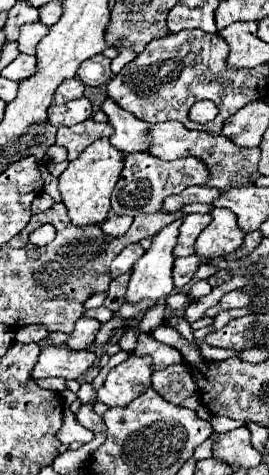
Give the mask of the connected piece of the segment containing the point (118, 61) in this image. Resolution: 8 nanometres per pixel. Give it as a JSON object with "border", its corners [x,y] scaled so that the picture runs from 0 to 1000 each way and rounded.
{"border":[[[454,105],[424,126],[416,126],[416,156],[439,156],[483,126],[498,126],[506,114],[491,105]]]}

